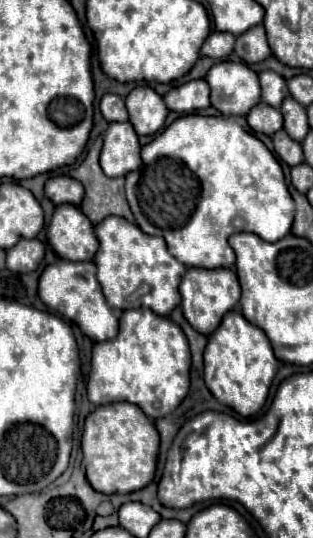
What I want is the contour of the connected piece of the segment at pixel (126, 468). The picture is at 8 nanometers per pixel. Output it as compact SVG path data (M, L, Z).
M126 401L96 407L84 421L82 433L82 463L90 485L106 495L130 493L146 487L154 479L160 435L154 421L144 411Z

